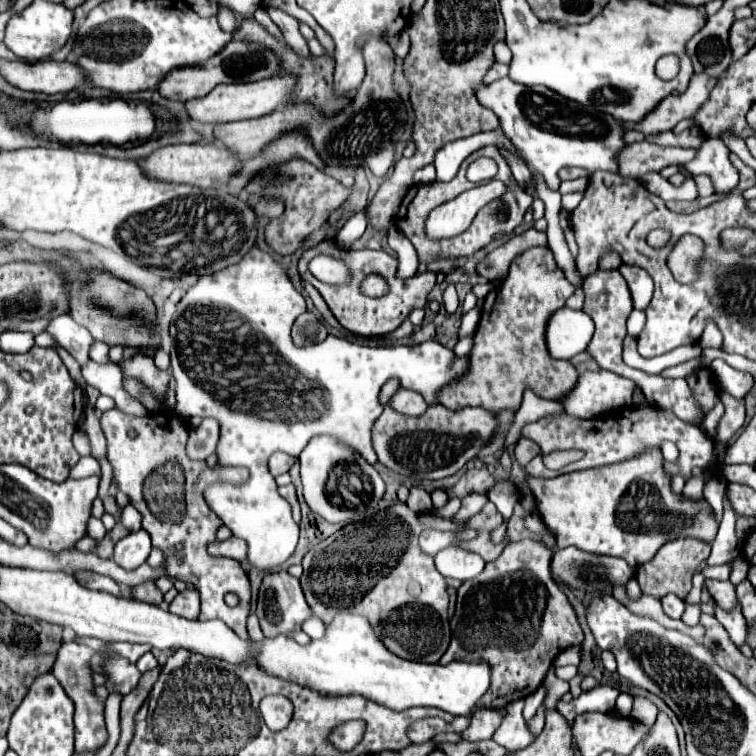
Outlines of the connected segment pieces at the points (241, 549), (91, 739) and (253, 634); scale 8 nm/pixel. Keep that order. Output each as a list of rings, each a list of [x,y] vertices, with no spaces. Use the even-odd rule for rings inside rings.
[[[230,537],[226,541],[214,541],[206,547],[210,557],[230,557],[236,561],[244,561],[246,559],[246,543],[238,537]]]
[[[76,641],[70,643],[62,643],[52,675],[60,681],[60,685],[64,687],[66,695],[74,701],[76,705],[76,715],[74,715],[74,725],[76,725],[76,735],[74,735],[74,753],[82,755],[82,753],[96,753],[98,749],[102,749],[108,741],[108,731],[104,725],[104,703],[100,703],[96,699],[96,695],[92,693],[92,673],[90,673],[90,657],[94,655],[94,651],[86,645],[80,645]]]
[[[254,613],[248,617],[248,635],[254,643],[262,643],[264,641],[264,635],[260,631],[260,625],[258,625],[258,619],[254,617]]]

